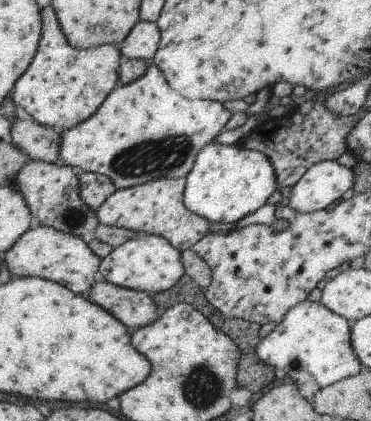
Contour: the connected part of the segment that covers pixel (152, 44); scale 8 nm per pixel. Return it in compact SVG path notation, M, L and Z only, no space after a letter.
M138 21L121 40L121 44L117 44L117 48L125 58L139 58L150 64L157 50L157 42L159 42L159 30L155 23Z

